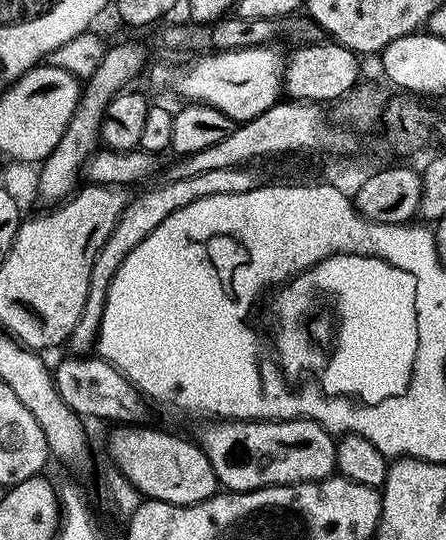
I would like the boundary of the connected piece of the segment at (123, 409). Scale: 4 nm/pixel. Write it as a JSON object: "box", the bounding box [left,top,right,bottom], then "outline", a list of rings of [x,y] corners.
{"box":[52,356,148,424],"outline":[[[70,356],[58,367],[54,366],[52,373],[55,388],[64,404],[79,414],[83,419],[111,418],[114,424],[132,424],[139,421],[142,412],[148,407],[147,399],[133,386],[112,363],[101,356]]]}

